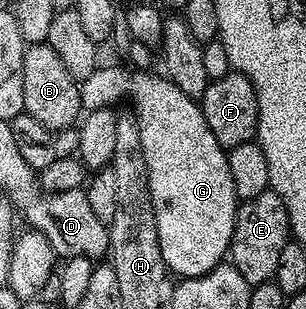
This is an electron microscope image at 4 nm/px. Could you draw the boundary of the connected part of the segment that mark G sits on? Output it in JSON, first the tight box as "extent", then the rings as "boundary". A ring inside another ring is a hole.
{"extent":[80,65,239,279],"boundary":[[[109,65],[106,69],[105,66],[99,67],[86,81],[80,82],[81,104],[86,110],[108,109],[120,106],[120,101],[124,97],[129,97],[130,103],[133,104],[131,112],[139,123],[139,140],[143,142],[143,159],[147,159],[147,179],[149,180],[151,207],[155,207],[155,227],[159,231],[159,251],[163,251],[165,268],[170,274],[178,273],[176,276],[181,279],[207,275],[216,265],[222,264],[226,260],[231,235],[235,231],[239,199],[235,195],[235,183],[231,183],[231,167],[227,167],[228,152],[221,146],[219,139],[215,139],[215,135],[211,135],[211,127],[207,127],[207,119],[203,119],[201,106],[194,98],[183,95],[183,91],[179,91],[179,87],[175,87],[175,83],[171,83],[168,77],[164,75],[156,77],[156,72],[153,71],[134,71],[129,67],[124,68],[120,69],[117,65]]]}

